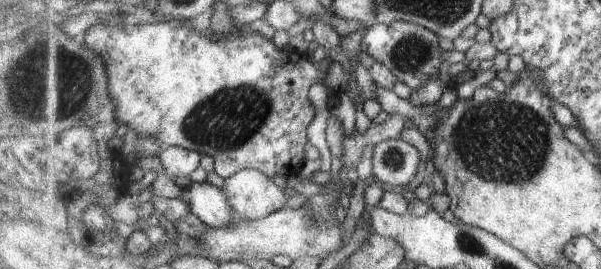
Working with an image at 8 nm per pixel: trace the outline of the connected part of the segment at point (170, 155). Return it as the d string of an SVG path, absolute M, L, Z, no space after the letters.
M172 146L161 151L159 159L166 174L170 174L172 177L188 178L200 167L202 156L198 151Z

